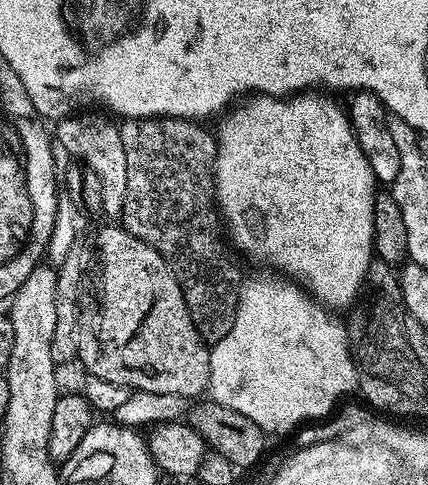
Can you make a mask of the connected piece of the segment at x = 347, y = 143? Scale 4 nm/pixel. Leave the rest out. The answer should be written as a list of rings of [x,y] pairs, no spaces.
[[[297,93],[292,97],[255,97],[238,115],[227,120],[221,132],[216,132],[217,158],[215,160],[215,198],[220,214],[227,224],[228,234],[232,242],[242,252],[258,255],[261,259],[273,263],[274,268],[283,270],[291,279],[303,284],[317,299],[330,308],[352,304],[361,290],[361,282],[370,263],[375,258],[373,250],[373,202],[379,193],[379,184],[371,173],[371,165],[361,149],[356,137],[353,136],[353,126],[349,123],[348,114],[341,111],[329,99],[313,97],[311,93]]]

